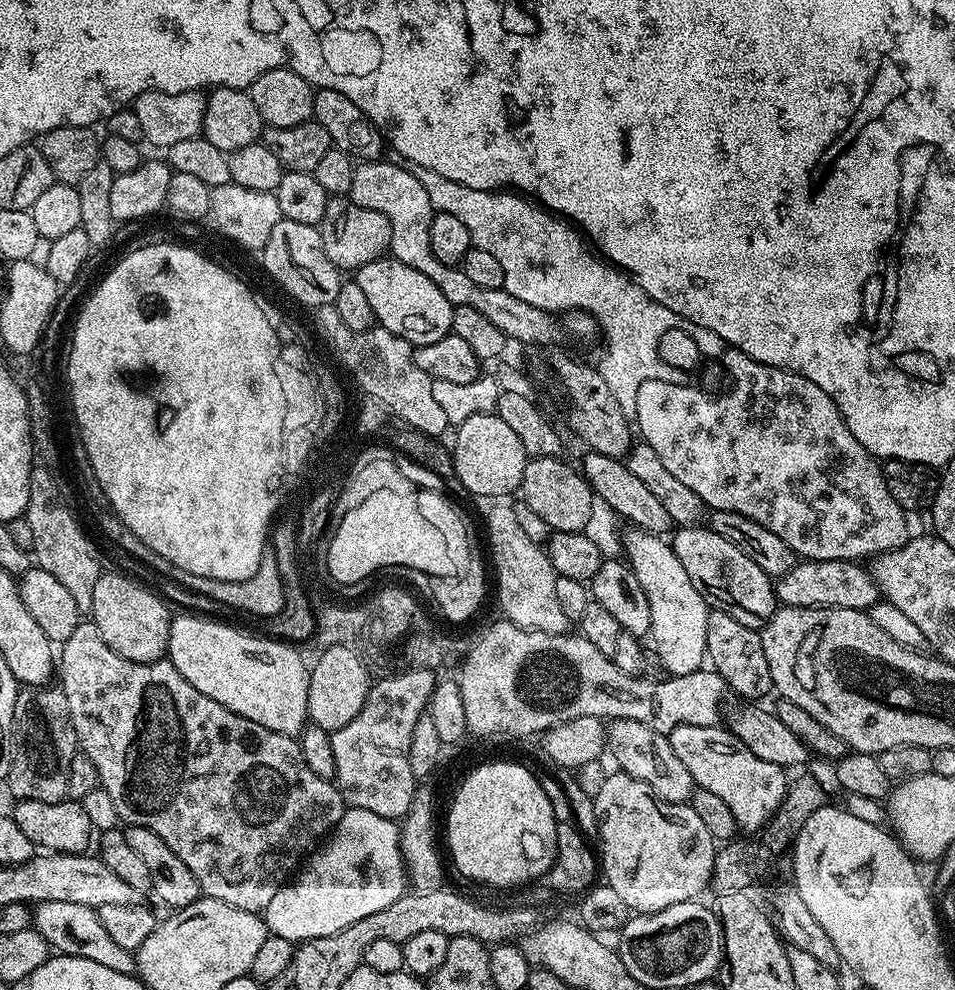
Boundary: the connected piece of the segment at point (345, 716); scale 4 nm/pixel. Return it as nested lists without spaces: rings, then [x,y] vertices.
[[[335,644],[316,657],[316,665],[313,663],[308,673],[308,719],[322,730],[334,733],[342,730],[342,726],[346,726],[346,722],[351,722],[358,710],[362,710],[370,687],[370,668],[361,653],[347,644]]]

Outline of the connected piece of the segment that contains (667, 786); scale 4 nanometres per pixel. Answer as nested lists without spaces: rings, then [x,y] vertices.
[[[614,720],[606,728],[606,748],[616,759],[615,767],[630,778],[638,778],[638,782],[646,782],[657,798],[668,804],[687,804],[694,791],[692,776],[686,770],[685,763],[674,754],[674,746],[670,746],[667,735],[658,730],[650,730],[640,722],[633,720]]]

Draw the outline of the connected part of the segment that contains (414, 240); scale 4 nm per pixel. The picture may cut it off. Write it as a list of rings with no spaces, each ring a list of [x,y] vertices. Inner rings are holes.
[[[364,162],[356,168],[352,179],[350,198],[358,206],[366,206],[366,210],[378,210],[378,214],[386,214],[386,222],[390,222],[392,231],[391,255],[401,260],[406,266],[414,266],[418,274],[426,274],[453,306],[461,308],[470,306],[478,310],[478,314],[486,314],[498,330],[509,340],[519,340],[521,345],[548,344],[556,336],[556,324],[553,313],[536,309],[526,302],[518,302],[503,288],[483,288],[470,278],[459,267],[438,262],[430,250],[430,222],[434,209],[422,182],[410,174],[407,167],[385,162]]]

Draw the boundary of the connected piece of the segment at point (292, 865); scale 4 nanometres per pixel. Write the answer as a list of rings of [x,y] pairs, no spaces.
[[[82,622],[76,627],[74,634],[70,634],[70,638],[66,638],[59,645],[58,682],[64,689],[66,702],[70,705],[70,718],[74,722],[79,751],[88,756],[90,762],[94,762],[94,770],[98,770],[100,779],[99,787],[104,788],[106,794],[110,794],[121,821],[128,826],[137,824],[154,830],[154,834],[158,834],[158,838],[162,838],[162,842],[166,842],[166,846],[170,846],[170,850],[174,850],[174,854],[178,854],[178,858],[182,858],[182,862],[190,866],[190,874],[198,878],[203,895],[218,898],[230,906],[238,906],[238,910],[263,913],[264,908],[270,906],[270,898],[278,894],[282,885],[297,871],[301,861],[313,851],[312,843],[320,839],[323,841],[342,818],[346,805],[339,787],[333,781],[318,778],[318,774],[314,774],[314,770],[306,766],[300,744],[293,737],[266,730],[266,726],[258,726],[258,722],[250,722],[226,710],[226,706],[214,702],[214,698],[206,698],[206,694],[194,690],[194,686],[190,686],[190,682],[186,682],[186,678],[178,674],[176,667],[167,658],[156,660],[152,664],[130,662],[122,658],[122,654],[106,646],[98,626],[94,623]]]

